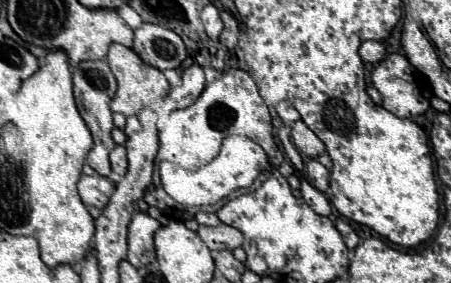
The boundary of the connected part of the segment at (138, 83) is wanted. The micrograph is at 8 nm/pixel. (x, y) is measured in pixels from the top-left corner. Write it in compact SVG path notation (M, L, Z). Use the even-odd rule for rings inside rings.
M111 44L105 62L109 64L111 72L117 78L117 94L111 100L111 110L113 112L121 112L125 116L135 114L137 110L145 108L145 106L155 106L167 92L169 92L169 82L163 76L161 70L145 64L131 48L121 46L121 44Z

